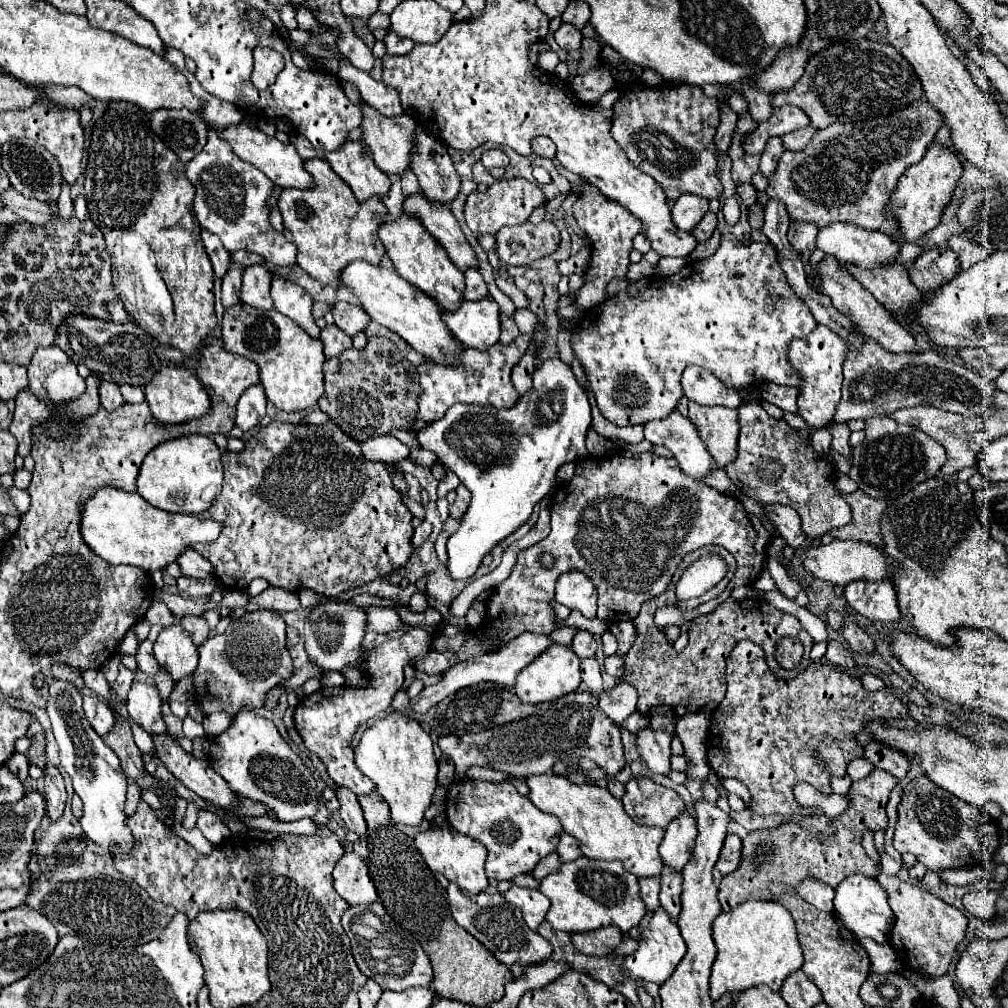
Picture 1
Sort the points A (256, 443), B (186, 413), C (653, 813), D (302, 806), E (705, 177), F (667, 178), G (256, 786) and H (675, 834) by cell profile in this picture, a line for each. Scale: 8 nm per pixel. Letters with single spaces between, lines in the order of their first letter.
A
B
C
D G
E F
H

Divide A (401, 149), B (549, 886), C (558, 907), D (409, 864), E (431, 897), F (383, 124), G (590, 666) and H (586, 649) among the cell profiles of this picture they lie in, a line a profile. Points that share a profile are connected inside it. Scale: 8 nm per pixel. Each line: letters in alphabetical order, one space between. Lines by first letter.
A F
B C
D E
G
H

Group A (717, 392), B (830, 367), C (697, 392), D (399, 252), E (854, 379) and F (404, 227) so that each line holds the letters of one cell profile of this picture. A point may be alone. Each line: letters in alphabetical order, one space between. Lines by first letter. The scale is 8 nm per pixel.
A C
B
D F
E

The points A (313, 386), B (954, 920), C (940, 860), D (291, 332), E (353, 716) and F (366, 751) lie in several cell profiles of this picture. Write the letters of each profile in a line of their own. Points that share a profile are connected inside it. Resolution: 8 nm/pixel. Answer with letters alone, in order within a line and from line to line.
A D
B
C
E
F

